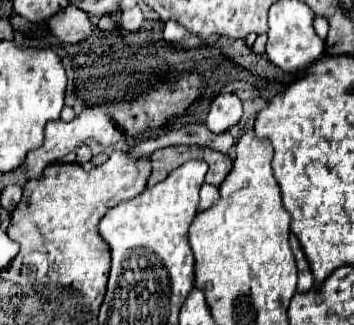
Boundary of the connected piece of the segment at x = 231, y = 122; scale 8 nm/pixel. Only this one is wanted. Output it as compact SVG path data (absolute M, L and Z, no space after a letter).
M220 93L212 105L206 125L212 133L224 133L234 127L242 117L242 101L232 93Z

